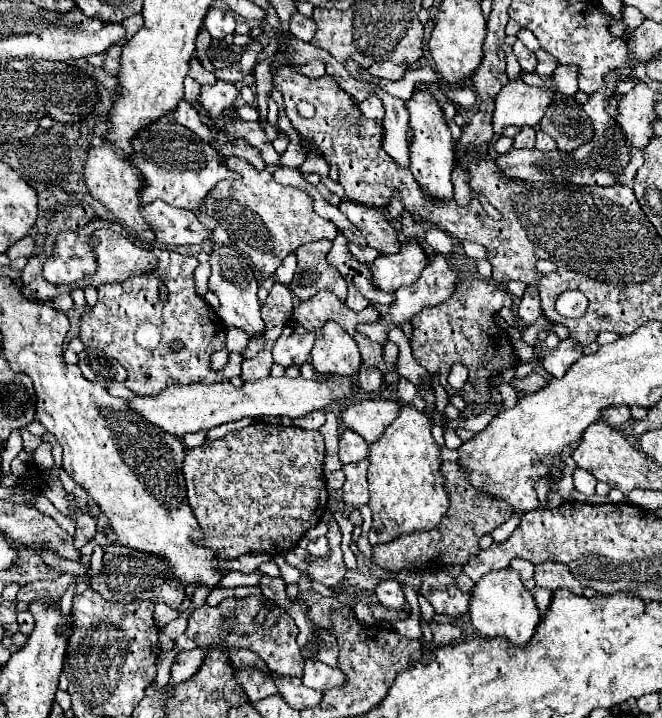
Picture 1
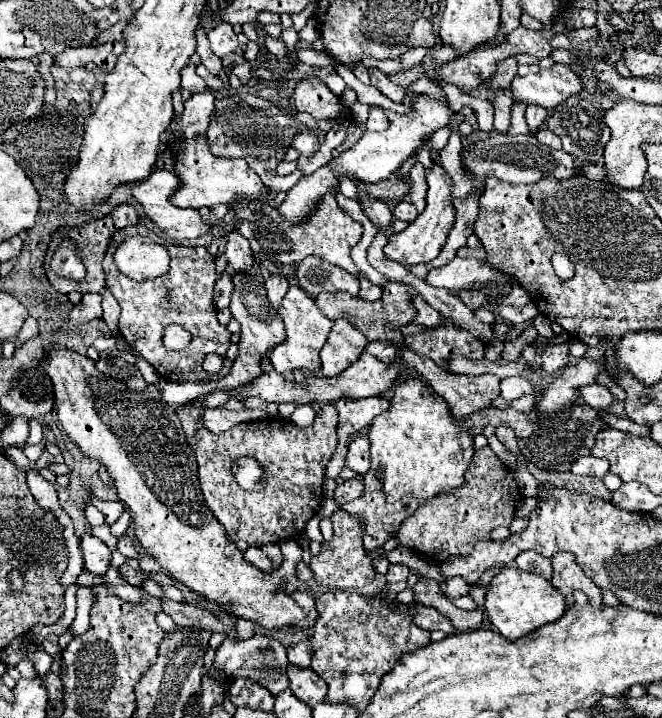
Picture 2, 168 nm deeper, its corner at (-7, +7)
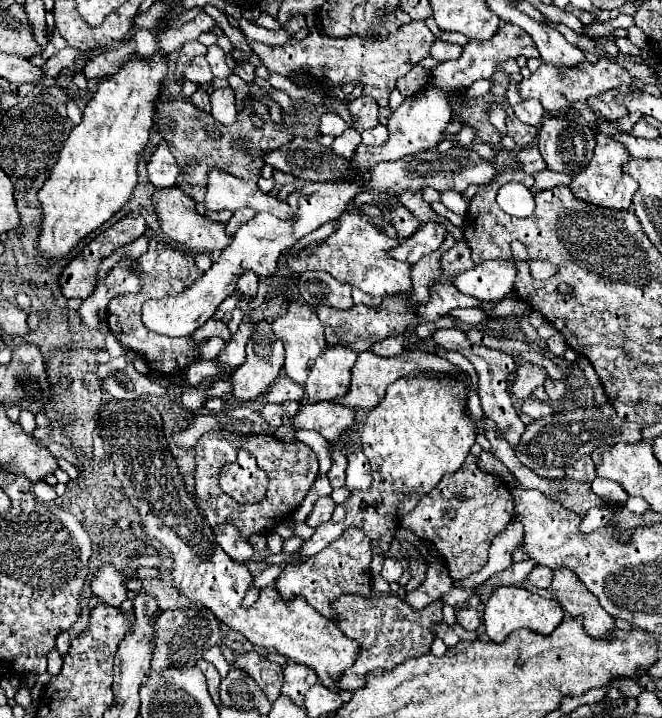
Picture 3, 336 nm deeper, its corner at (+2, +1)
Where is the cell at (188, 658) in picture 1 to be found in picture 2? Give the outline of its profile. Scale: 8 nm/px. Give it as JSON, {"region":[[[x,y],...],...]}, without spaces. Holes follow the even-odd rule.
{"region":[[[254,635],[246,641],[226,637],[220,649],[216,651],[216,669],[224,671],[228,677],[250,677],[252,681],[258,681],[262,687],[266,687],[272,695],[282,693],[290,685],[286,675],[286,649],[280,645],[280,641],[266,635]]]}

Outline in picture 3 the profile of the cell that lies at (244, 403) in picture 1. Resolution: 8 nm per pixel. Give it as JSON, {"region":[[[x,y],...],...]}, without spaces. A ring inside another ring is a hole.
{"region":[[[405,349],[399,357],[377,357],[371,351],[363,351],[357,357],[357,363],[351,369],[351,385],[349,391],[341,397],[335,399],[337,403],[345,405],[345,407],[357,407],[357,409],[373,409],[383,397],[385,397],[385,389],[395,383],[399,377],[405,375],[415,375],[415,373],[423,373],[423,375],[463,375],[459,365],[453,365],[451,361],[447,361],[445,357],[439,357],[435,353],[425,353],[425,351],[411,351]]]}

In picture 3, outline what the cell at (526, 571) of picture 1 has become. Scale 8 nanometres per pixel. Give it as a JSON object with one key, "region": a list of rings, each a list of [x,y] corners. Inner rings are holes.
{"region":[[[535,565],[527,579],[531,581],[531,585],[535,585],[535,587],[539,587],[539,589],[547,589],[547,587],[551,585],[553,571],[551,571],[549,567],[545,567],[545,565]]]}

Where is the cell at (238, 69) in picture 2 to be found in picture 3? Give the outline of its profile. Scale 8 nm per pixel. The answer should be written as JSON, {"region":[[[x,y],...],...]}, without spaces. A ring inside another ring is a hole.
{"region":[[[231,87],[211,93],[211,115],[223,125],[229,125],[235,121],[237,109],[235,109],[235,93]]]}

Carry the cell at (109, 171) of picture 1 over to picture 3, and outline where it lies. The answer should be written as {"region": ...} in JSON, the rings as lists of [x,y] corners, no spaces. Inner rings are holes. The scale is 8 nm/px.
{"region":[[[171,187],[171,189],[165,189],[165,191],[155,191],[151,195],[151,201],[153,201],[157,223],[163,231],[163,235],[167,235],[171,241],[183,243],[187,247],[197,247],[199,251],[207,251],[207,253],[223,251],[229,245],[229,237],[225,235],[225,225],[215,223],[215,221],[199,215],[195,211],[195,201],[191,197],[187,197],[181,189]]]}

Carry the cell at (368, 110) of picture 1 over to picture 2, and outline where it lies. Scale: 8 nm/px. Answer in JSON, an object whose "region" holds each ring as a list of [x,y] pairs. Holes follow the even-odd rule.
{"region":[[[370,107],[370,117],[366,121],[368,131],[386,131],[388,129],[388,117],[380,107]]]}

